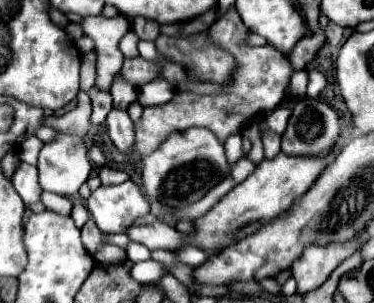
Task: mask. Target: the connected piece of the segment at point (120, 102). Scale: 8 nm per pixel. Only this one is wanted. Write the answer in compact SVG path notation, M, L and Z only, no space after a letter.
M119 76L113 86L111 86L111 96L113 96L113 108L127 110L135 100L137 100L137 90Z

